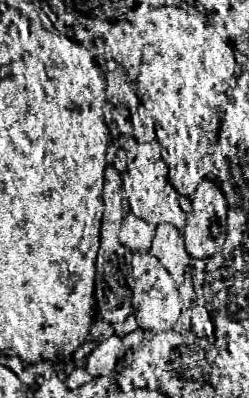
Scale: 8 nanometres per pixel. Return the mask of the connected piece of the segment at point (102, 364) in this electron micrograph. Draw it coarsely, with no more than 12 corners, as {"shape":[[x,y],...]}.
{"shape":[[121,336],[95,344],[85,370],[91,376],[111,374],[123,352]]}

